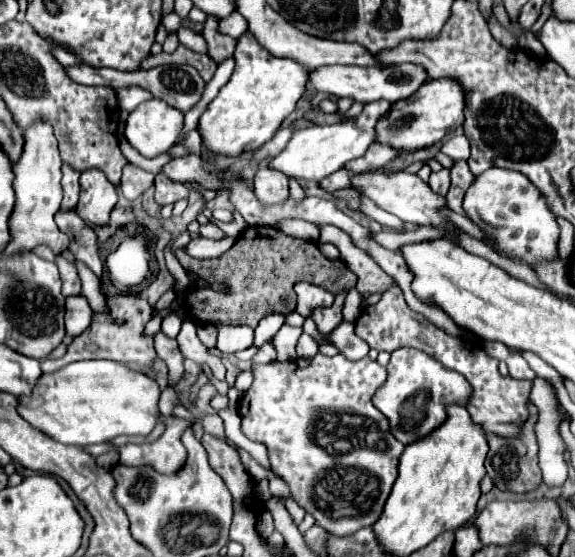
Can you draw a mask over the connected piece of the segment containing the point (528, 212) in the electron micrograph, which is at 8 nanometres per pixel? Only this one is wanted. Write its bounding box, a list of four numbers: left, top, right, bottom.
[463,169,559,265]

